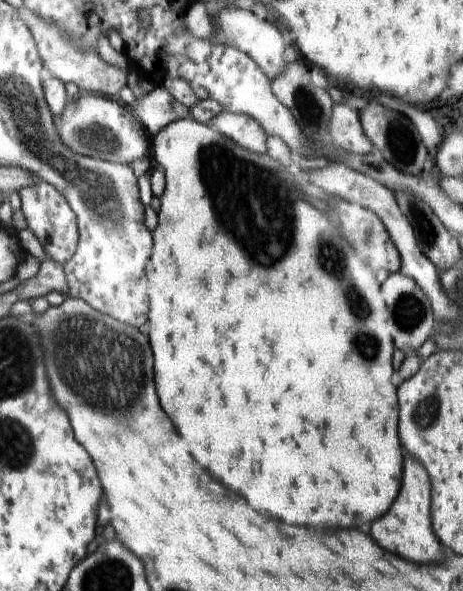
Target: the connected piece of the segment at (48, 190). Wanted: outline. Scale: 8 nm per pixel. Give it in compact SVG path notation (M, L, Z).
M34 181L33 186L20 190L19 194L22 201L20 209L23 211L25 219L27 219L28 228L33 232L36 240L43 246L47 257L62 265L68 262L73 257L73 254L76 253L75 247L79 245L80 239L79 223L75 223L76 212L72 210L68 200L61 195L61 192L56 187L53 187L53 184L43 181Z

